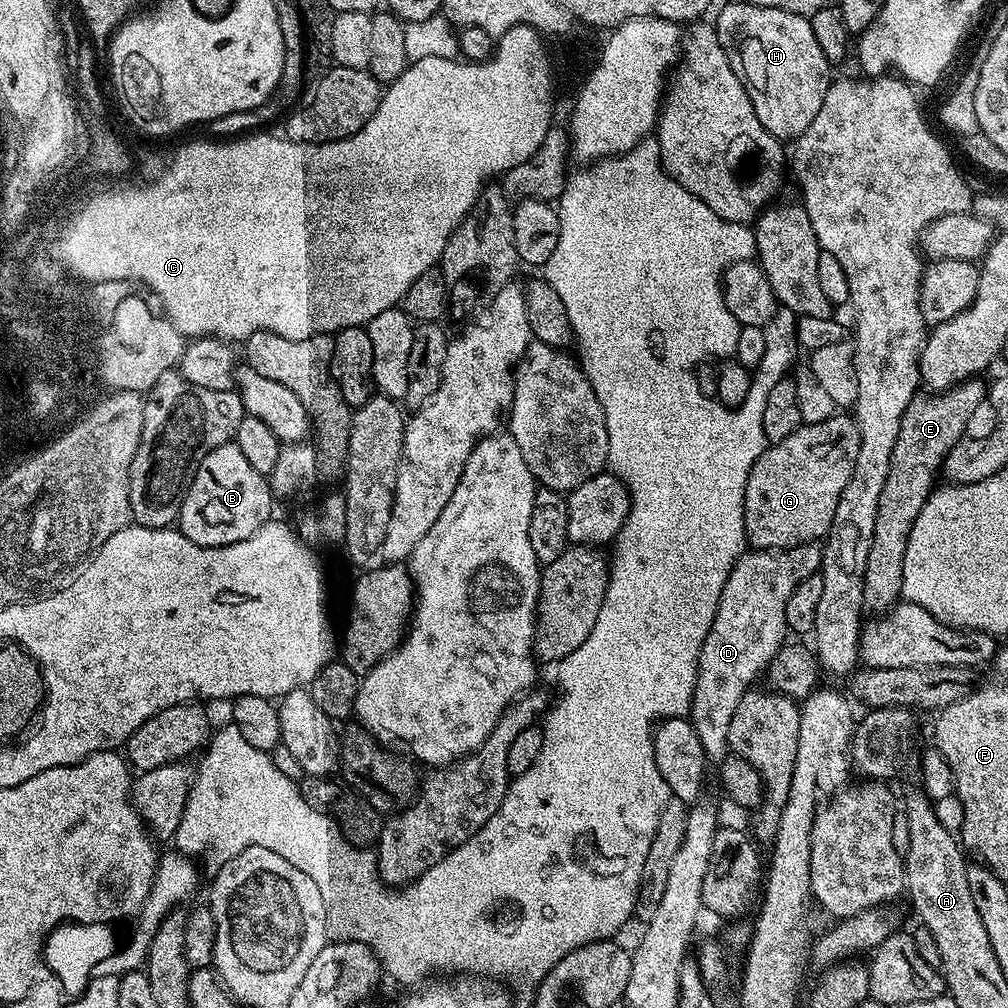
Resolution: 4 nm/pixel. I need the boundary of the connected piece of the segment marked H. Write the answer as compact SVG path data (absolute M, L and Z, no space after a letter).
M754 2L748 4L728 4L714 19L714 27L718 34L718 42L722 50L726 50L726 58L730 58L730 66L734 74L743 82L746 94L754 106L754 114L758 114L758 122L770 130L781 142L795 141L814 122L818 110L822 110L822 101L826 98L826 90L830 90L834 79L834 66L822 54L818 41L814 38L811 19L807 16L790 14L786 10L770 10L766 6L758 6Z

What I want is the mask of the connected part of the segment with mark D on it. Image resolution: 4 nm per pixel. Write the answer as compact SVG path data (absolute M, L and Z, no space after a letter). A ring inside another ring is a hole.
M816 542L779 550L748 550L736 559L736 564L730 570L730 578L726 578L714 622L702 642L690 713L692 725L698 734L698 742L702 742L702 750L709 761L720 762L729 755L728 735L730 722L734 722L734 710L738 710L738 702L742 702L744 695L755 685L752 683L759 676L761 679L765 675L778 650L784 647L784 635L789 635L790 632L786 622L786 602L790 602L790 594L794 594L798 582L819 573L821 555L821 545Z

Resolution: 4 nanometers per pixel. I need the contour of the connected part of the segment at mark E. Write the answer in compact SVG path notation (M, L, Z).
M973 378L971 380L964 380L961 384L954 385L953 388L947 388L945 392L939 394L917 394L910 404L906 406L906 414L902 414L902 426L898 430L898 442L894 442L894 454L890 454L890 474L886 474L886 486L882 486L882 494L878 498L878 514L874 518L874 538L870 542L870 558L866 558L866 574L863 582L863 602L865 609L872 614L883 614L889 608L896 606L904 587L904 559L906 558L906 542L912 538L912 531L914 530L914 522L919 518L922 509L927 508L930 497L933 495L936 484L936 472L938 473L944 467L944 459L948 457L948 451L959 442L962 434L966 430L966 426L970 422L970 418L974 414L974 410L978 410L978 406L984 401L986 395L986 384L983 384L983 379Z

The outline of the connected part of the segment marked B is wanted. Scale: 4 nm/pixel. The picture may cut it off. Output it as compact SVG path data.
M229 442L202 458L180 507L178 528L190 542L207 548L242 542L242 538L250 538L254 530L268 523L273 515L272 503L274 497L267 476L258 474L242 450Z

